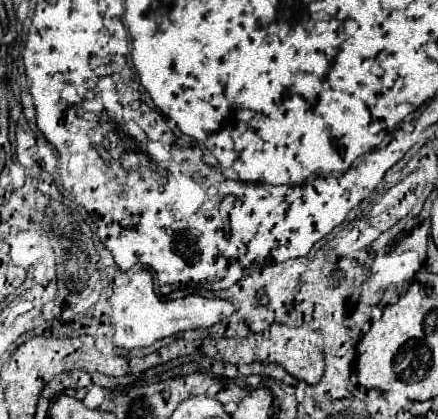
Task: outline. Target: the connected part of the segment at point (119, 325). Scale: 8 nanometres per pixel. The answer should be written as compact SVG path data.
M138 272L128 284L120 286L112 298L112 326L114 336L112 342L118 348L146 348L152 346L156 340L172 336L176 332L188 328L210 328L240 308L238 302L230 302L224 298L206 298L200 294L190 294L178 300L160 302L158 296L152 292L152 276L150 272Z

